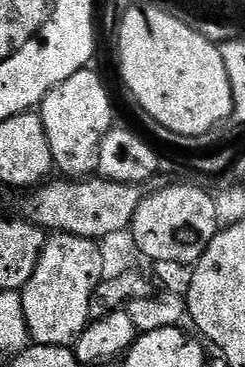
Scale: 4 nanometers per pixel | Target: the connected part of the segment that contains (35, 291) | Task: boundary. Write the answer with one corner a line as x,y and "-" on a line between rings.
51,233
36,272
32,272
32,280
20,291
30,342
39,346
74,347
92,321
89,305
101,282
101,248
95,239

